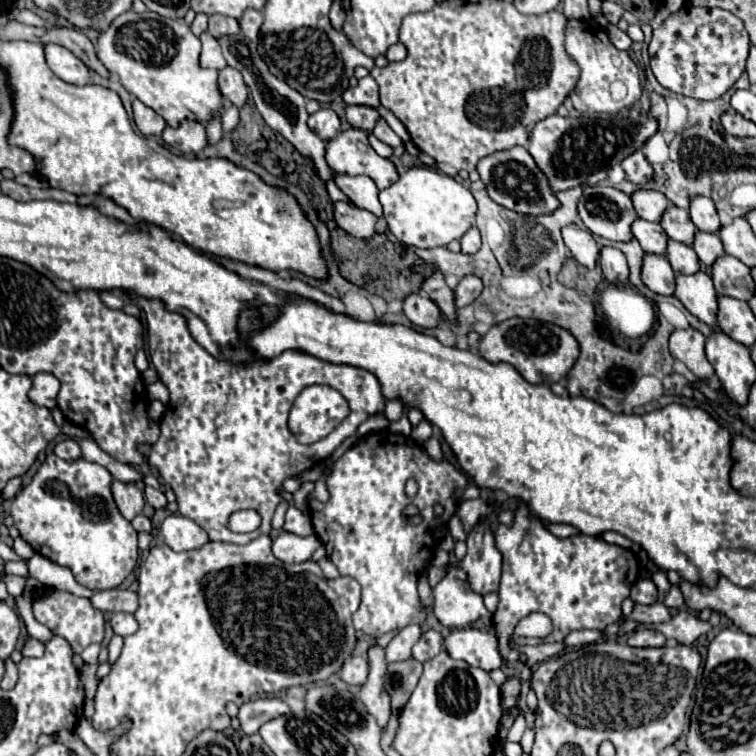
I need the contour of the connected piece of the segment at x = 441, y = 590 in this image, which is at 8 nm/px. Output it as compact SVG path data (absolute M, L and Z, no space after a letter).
M448 564L446 574L434 588L434 614L442 626L466 628L478 618L486 616L488 610L478 592L468 584L468 574L456 566Z

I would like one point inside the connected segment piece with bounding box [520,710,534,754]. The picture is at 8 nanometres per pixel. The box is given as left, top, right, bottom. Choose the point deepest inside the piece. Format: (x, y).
(527, 742)

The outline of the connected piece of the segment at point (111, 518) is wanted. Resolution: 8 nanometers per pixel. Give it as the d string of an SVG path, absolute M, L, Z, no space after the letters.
M48 452L32 482L24 486L10 506L20 536L42 556L72 570L78 584L92 590L110 590L134 570L138 560L138 532L120 516L112 492L110 472L84 458L62 460Z

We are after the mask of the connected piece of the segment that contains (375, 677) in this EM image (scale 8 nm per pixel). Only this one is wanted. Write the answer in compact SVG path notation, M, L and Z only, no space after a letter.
M374 644L368 650L368 660L370 660L370 670L366 682L360 686L360 698L364 700L368 712L372 712L382 728L386 728L386 722L390 718L390 696L384 688L384 678L386 678L386 652L382 646Z

